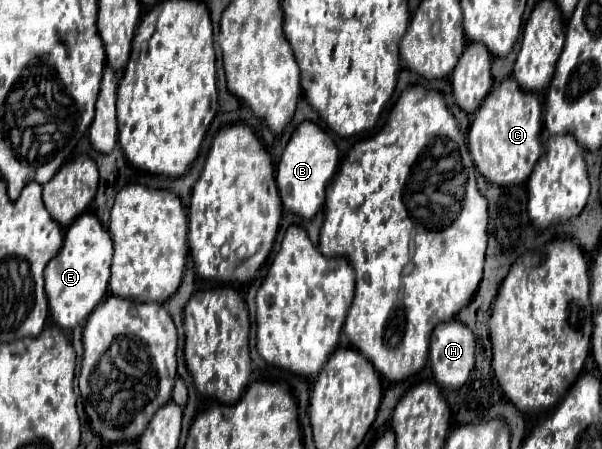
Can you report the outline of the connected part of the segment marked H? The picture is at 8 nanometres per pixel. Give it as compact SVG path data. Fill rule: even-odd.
M458 319L440 323L432 333L430 365L440 387L460 389L474 367L476 339Z

